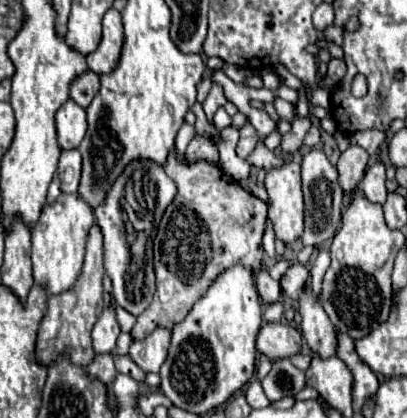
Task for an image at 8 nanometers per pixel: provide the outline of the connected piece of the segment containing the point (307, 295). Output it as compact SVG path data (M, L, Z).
M305 287L299 295L299 313L301 313L301 329L307 339L311 351L319 357L335 355L335 329L327 319L319 299Z

